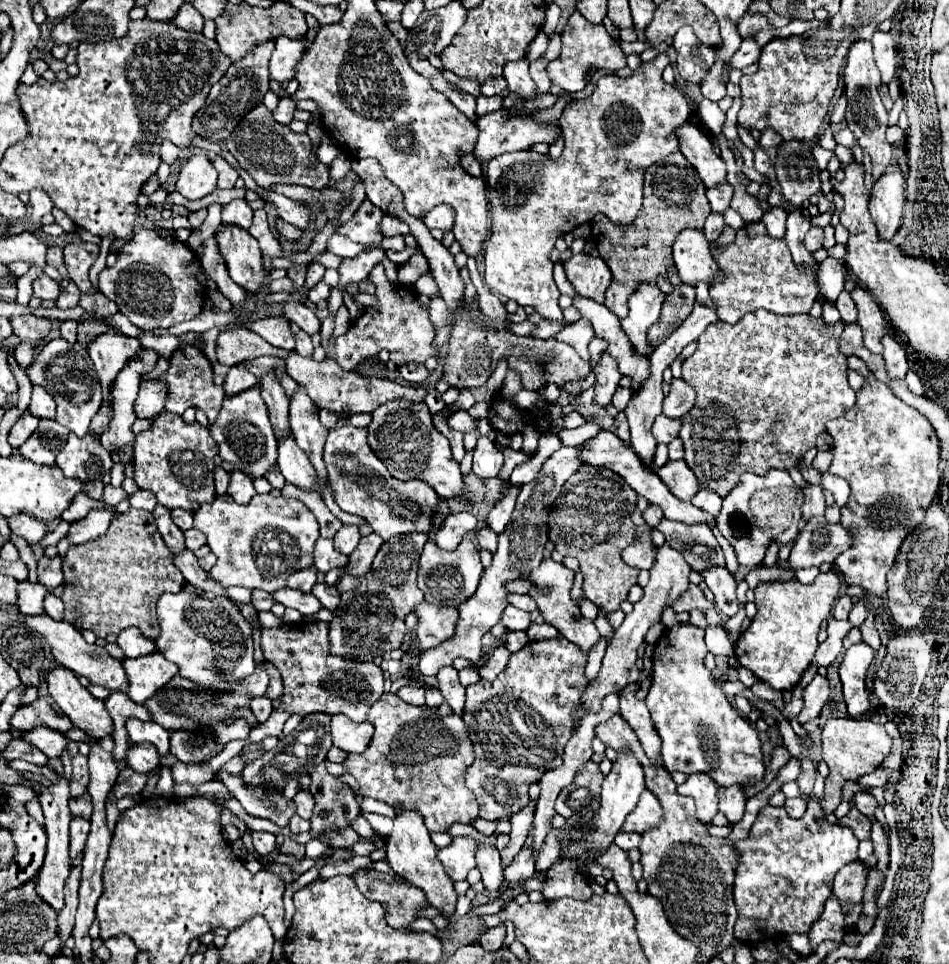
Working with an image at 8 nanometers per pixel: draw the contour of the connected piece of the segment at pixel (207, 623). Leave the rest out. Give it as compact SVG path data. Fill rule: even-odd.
M181 591L177 595L163 593L157 601L157 617L161 625L161 635L155 641L161 655L175 663L179 667L179 675L193 681L199 689L207 693L225 693L235 687L237 679L243 679L255 671L253 661L253 639L251 639L251 627L241 617L237 607L229 599L221 597L205 597L205 595L191 595L187 591Z

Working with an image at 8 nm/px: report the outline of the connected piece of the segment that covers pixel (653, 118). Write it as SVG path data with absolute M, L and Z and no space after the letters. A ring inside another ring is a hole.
M659 53L653 61L641 63L631 77L603 75L599 77L591 97L567 103L563 113L565 149L557 161L547 159L547 179L511 177L511 153L499 155L489 161L485 171L493 229L485 243L485 283L499 295L517 301L523 307L533 307L547 321L565 321L559 307L559 289L553 281L553 263L549 253L557 237L587 223L597 213L603 213L617 225L631 225L637 219L643 199L643 173L653 163L665 159L677 151L675 129L689 119L689 103L681 91L663 81L663 69L669 65L669 57Z

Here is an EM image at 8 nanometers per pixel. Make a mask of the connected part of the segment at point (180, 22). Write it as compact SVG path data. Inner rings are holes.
M185 3L179 11L179 15L173 19L175 27L185 29L185 31L197 31L197 33L203 31L203 23L205 23L203 15L191 3Z

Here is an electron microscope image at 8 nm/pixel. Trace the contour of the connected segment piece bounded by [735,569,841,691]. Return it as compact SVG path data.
M835 569L819 573L811 585L803 585L795 577L791 577L791 581L759 583L755 587L757 615L753 617L749 629L743 631L735 643L737 661L773 689L793 689L803 671L811 665L819 645L819 625L829 617L835 599L839 597L839 589L841 579Z

